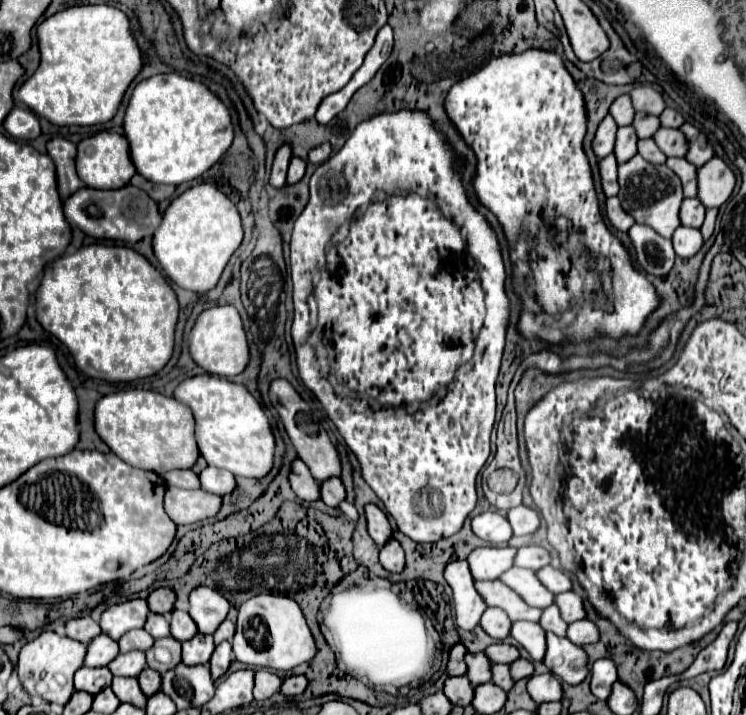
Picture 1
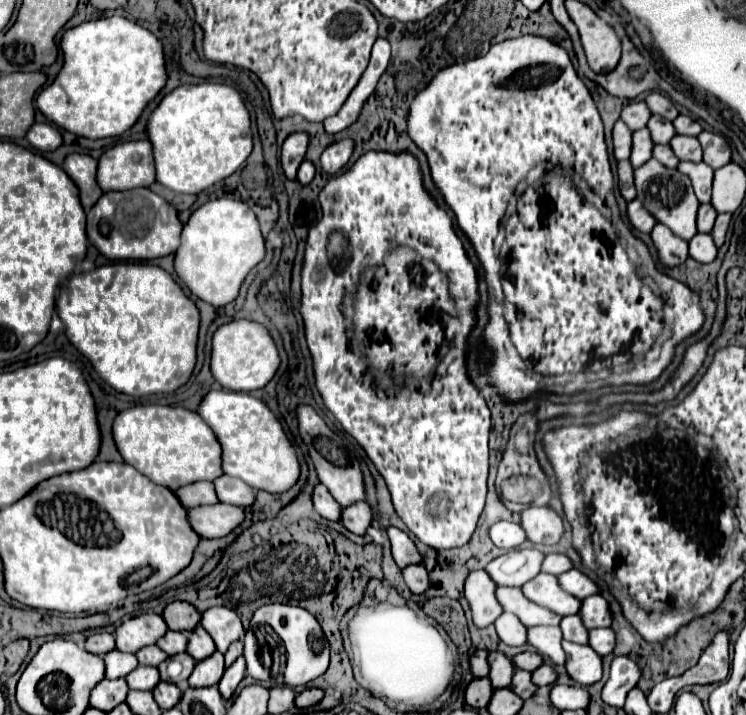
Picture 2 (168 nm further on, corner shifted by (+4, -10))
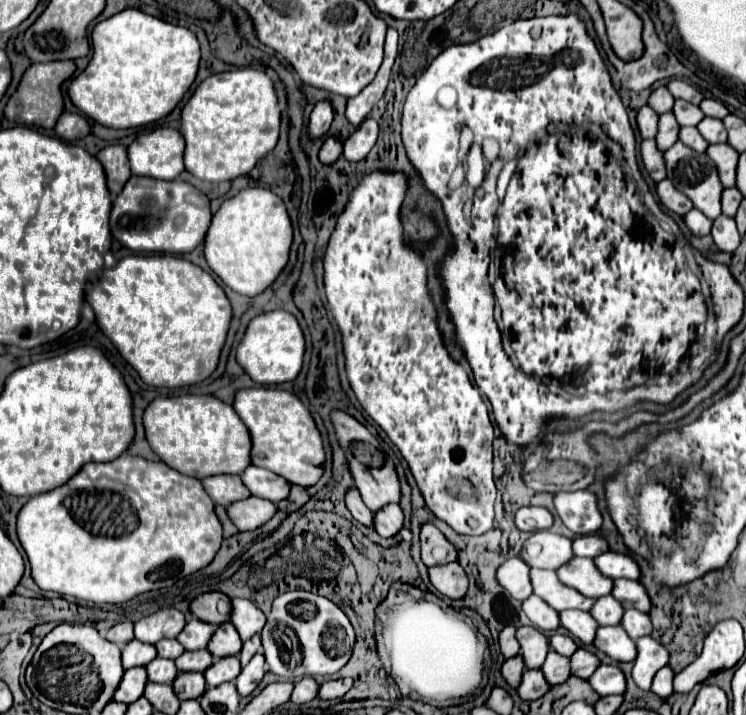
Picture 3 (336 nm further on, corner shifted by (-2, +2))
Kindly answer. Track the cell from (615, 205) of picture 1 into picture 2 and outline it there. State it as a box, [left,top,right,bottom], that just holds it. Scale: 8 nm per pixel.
[627,200,657,234]

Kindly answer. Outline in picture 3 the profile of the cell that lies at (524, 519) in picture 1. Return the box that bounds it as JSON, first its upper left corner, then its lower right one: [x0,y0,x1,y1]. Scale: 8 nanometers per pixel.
[555,490,603,534]

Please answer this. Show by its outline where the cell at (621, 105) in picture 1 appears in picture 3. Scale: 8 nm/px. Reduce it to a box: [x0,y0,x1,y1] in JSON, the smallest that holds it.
[649,86,675,114]

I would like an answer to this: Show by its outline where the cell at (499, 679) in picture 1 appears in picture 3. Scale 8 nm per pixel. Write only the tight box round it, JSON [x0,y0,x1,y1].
[541,652,571,684]

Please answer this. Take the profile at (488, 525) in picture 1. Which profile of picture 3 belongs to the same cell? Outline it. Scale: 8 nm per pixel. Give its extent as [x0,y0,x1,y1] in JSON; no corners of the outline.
[515,506,555,530]

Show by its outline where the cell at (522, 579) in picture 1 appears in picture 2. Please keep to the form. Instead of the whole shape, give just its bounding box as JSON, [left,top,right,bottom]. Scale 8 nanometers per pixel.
[521,574,581,616]

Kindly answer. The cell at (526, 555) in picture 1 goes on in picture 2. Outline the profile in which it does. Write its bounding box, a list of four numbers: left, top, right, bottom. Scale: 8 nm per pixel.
[541,554,571,574]

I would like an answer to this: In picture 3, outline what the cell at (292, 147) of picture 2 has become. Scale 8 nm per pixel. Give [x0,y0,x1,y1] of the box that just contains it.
[309,102,333,138]

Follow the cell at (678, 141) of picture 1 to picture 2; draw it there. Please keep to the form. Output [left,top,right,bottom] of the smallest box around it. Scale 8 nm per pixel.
[669,136,701,162]

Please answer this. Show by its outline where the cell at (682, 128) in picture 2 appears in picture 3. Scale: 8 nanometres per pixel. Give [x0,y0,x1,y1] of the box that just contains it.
[701,98,729,118]

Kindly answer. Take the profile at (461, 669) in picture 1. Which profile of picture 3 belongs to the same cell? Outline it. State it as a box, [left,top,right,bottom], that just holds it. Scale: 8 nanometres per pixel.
[499,626,521,658]

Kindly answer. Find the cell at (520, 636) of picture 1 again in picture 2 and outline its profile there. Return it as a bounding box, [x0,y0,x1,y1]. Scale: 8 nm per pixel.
[527,626,565,670]

